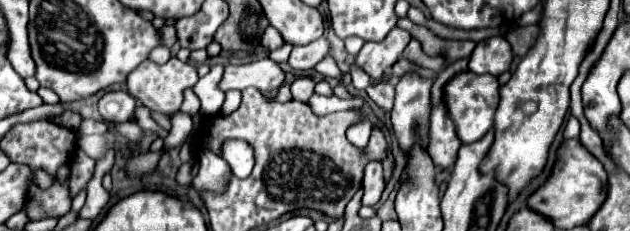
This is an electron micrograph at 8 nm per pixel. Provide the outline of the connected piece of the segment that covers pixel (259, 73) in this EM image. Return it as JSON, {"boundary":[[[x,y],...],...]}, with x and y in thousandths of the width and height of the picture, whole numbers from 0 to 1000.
{"boundary":[[[413,255],[394,281],[359,281],[346,359],[352,394],[406,377],[413,403],[435,403],[451,359],[451,307],[432,255]]]}

